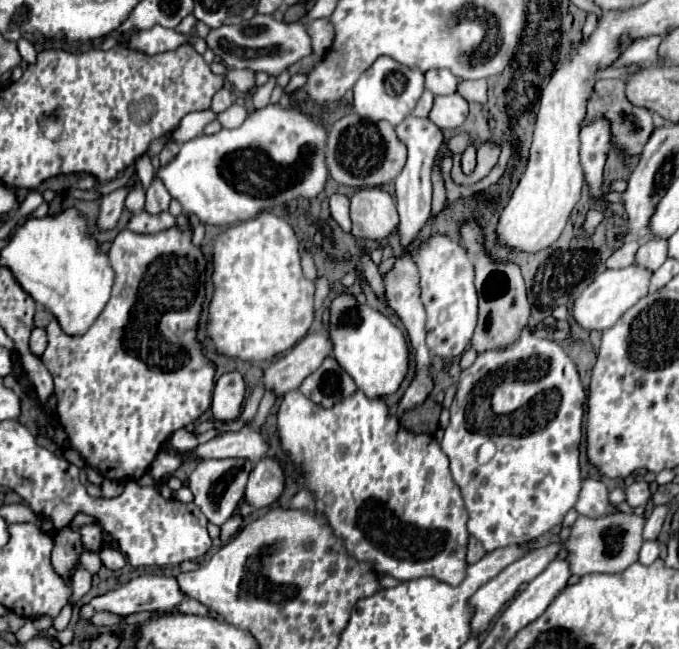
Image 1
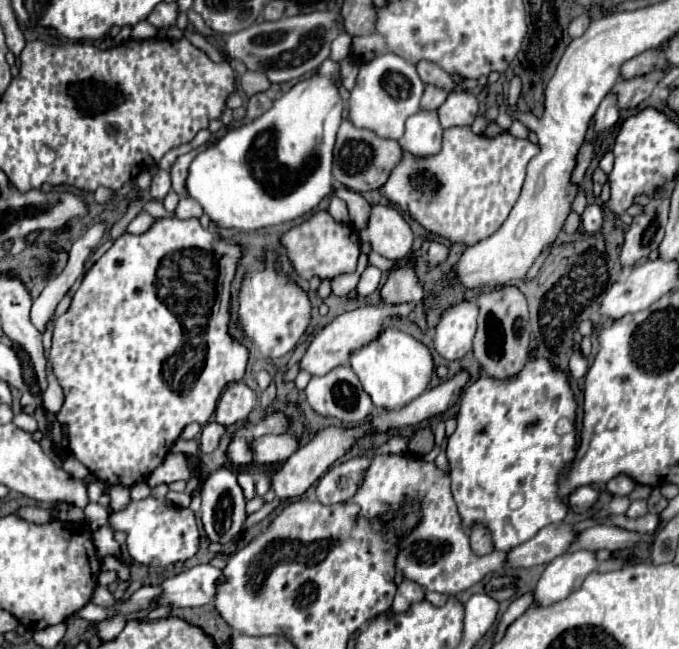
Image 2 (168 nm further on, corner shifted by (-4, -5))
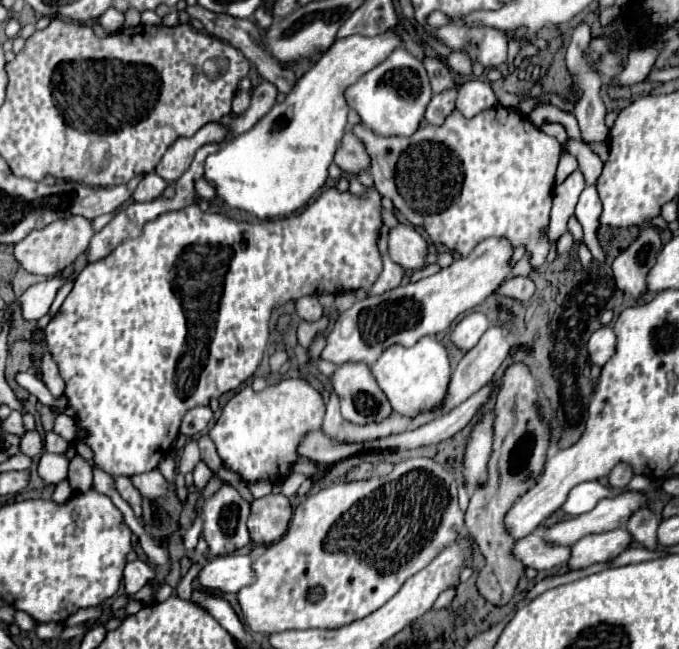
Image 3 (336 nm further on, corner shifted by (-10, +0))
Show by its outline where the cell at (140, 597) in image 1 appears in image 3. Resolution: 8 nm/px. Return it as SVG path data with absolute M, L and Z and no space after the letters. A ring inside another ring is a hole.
M245 554L215 556L201 566L197 574L197 584L199 588L209 592L237 592L239 588L255 580L251 562L251 556Z

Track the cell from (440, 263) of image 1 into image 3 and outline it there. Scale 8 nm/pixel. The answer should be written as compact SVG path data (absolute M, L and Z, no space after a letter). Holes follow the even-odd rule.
M471 312L471 314L467 314L465 318L461 318L457 322L457 326L451 332L451 342L459 350L467 352L467 350L471 350L479 342L479 338L483 336L483 332L487 328L489 328L487 316L481 314L481 312Z

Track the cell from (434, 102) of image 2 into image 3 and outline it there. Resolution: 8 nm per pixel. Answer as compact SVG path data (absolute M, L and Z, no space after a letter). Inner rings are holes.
M427 56L427 58L423 60L423 64L425 64L425 68L427 68L433 94L439 94L439 92L445 92L445 90L455 88L455 78L453 78L451 70L447 68L447 64L445 64L441 58L437 58L437 56Z

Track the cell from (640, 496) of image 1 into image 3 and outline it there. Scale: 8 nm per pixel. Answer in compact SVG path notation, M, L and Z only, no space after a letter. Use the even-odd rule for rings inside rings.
M647 506L633 512L633 516L627 522L627 530L631 532L631 536L649 550L653 550L657 544L657 526L659 520Z

